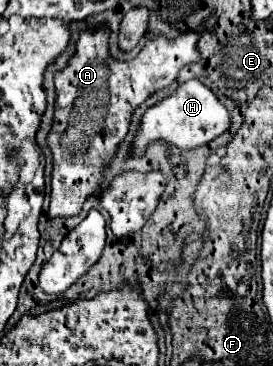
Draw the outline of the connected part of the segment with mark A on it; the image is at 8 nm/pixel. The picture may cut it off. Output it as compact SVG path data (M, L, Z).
M109 24L83 28L75 44L75 54L65 70L55 74L55 116L51 132L47 134L47 146L53 154L51 172L51 204L47 216L71 218L81 212L83 202L91 194L99 194L99 202L111 214L111 230L117 238L127 238L141 230L153 214L153 190L165 192L167 178L161 170L141 172L151 174L151 184L139 186L127 172L117 174L113 180L105 180L107 162L115 158L119 144L125 140L131 116L139 104L143 104L153 92L173 84L183 66L197 62L199 34L185 30L177 38L165 38L163 34L147 40L135 60L117 62L109 54Z

